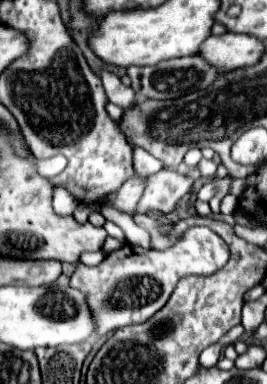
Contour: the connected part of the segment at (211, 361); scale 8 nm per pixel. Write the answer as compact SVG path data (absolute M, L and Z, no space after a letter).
M220 340L220 344L212 344L212 346L208 346L208 348L200 354L200 364L206 366L206 368L216 366L216 362L218 362L218 358L220 358L220 352L222 352L224 344L230 344L230 342Z

